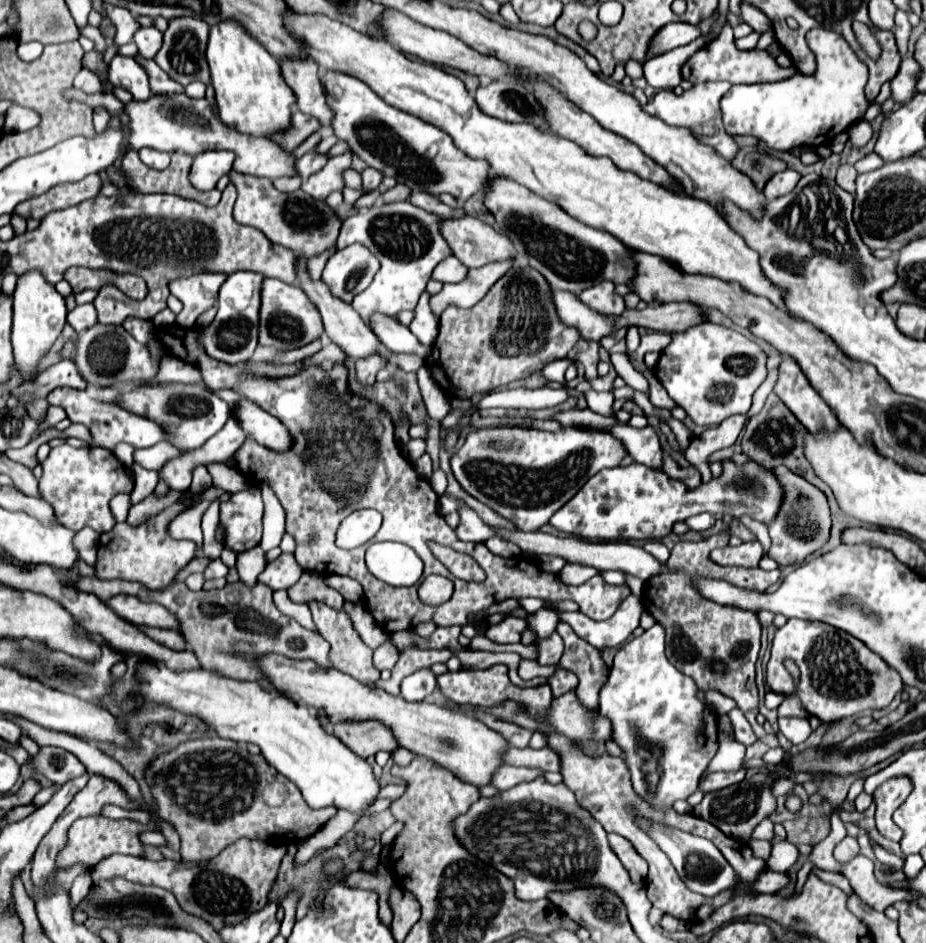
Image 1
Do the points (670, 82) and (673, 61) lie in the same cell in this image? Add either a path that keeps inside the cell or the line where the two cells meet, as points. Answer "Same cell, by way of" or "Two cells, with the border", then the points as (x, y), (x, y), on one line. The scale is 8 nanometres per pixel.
Same cell, by way of (665, 69)

